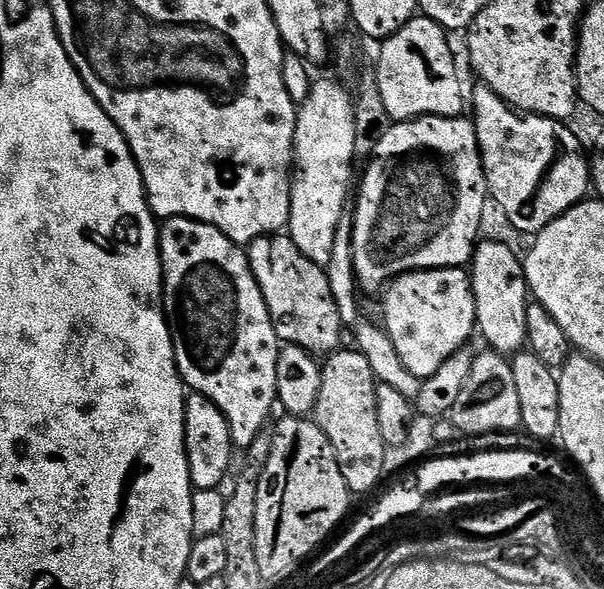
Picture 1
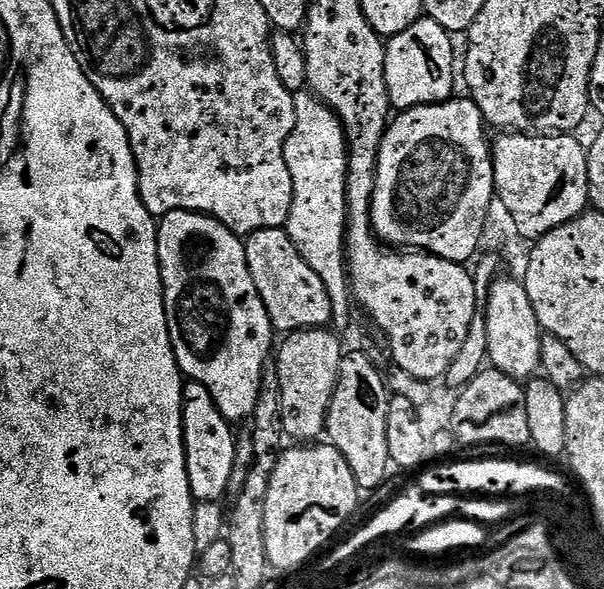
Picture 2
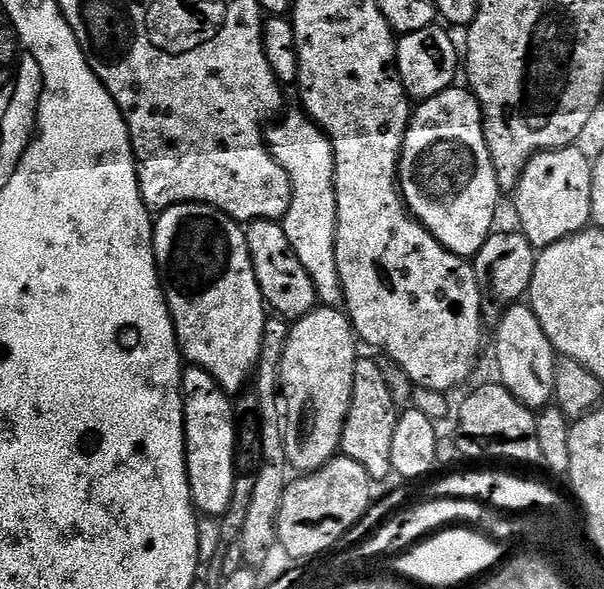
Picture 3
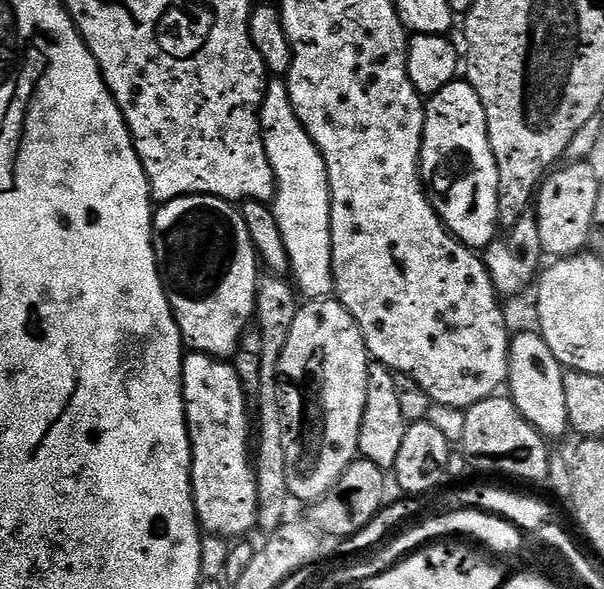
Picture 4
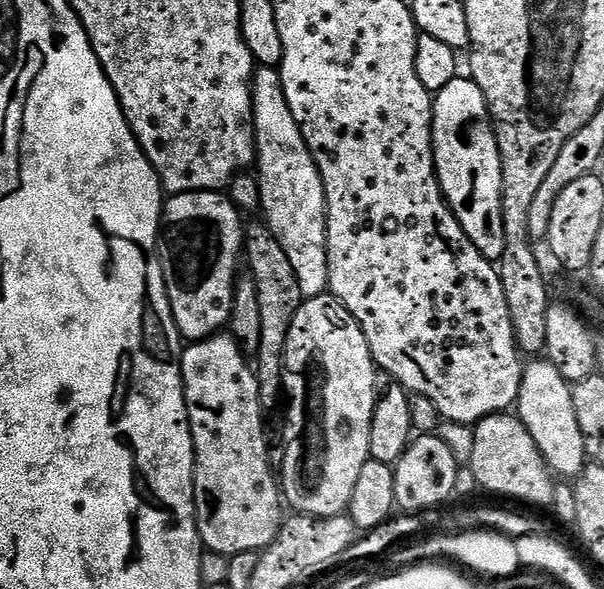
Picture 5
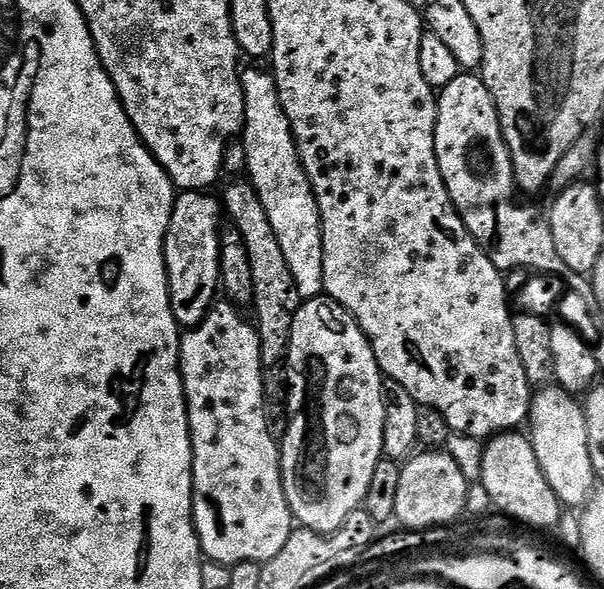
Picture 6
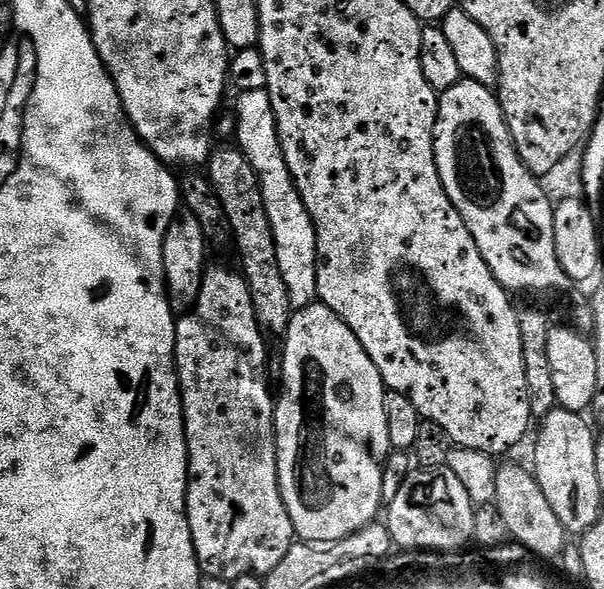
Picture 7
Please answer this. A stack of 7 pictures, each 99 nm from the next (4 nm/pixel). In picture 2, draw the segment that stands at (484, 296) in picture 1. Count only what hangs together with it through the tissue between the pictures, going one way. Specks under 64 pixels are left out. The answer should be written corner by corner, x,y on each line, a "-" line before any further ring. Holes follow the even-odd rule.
497,278
490,286
485,314
488,331
487,363
516,381
533,379
540,372
542,329
523,283
511,278

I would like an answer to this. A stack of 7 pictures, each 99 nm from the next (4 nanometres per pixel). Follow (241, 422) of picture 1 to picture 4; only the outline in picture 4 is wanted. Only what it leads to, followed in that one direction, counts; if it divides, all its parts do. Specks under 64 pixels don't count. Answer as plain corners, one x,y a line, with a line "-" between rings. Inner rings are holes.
180,196
161,203
152,217
152,245
185,345
204,356
231,357
256,314
258,257
243,211
217,196

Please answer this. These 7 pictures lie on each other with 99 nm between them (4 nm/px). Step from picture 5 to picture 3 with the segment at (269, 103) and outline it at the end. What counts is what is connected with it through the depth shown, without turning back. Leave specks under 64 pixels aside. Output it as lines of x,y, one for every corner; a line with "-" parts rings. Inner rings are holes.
287,112
283,113
281,124
273,123
266,132
267,146
282,170
286,170
292,187
290,210
282,221
286,238
290,238
290,246
294,246
294,254
298,254
298,262
306,266
306,274
310,274
314,282
317,301
326,308
340,308
344,303
344,291
336,261
334,150
328,135
308,117
307,112

